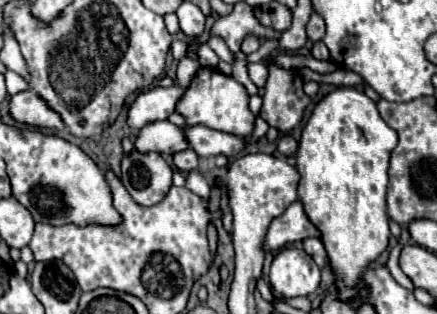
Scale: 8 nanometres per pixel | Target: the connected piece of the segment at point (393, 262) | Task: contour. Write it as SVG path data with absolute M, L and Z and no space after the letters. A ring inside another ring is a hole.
M398 241L397 245L390 250L389 258L386 264L389 272L392 274L393 278L403 287L408 290L413 291L415 286L408 276L402 272L399 266L399 256L403 245Z

